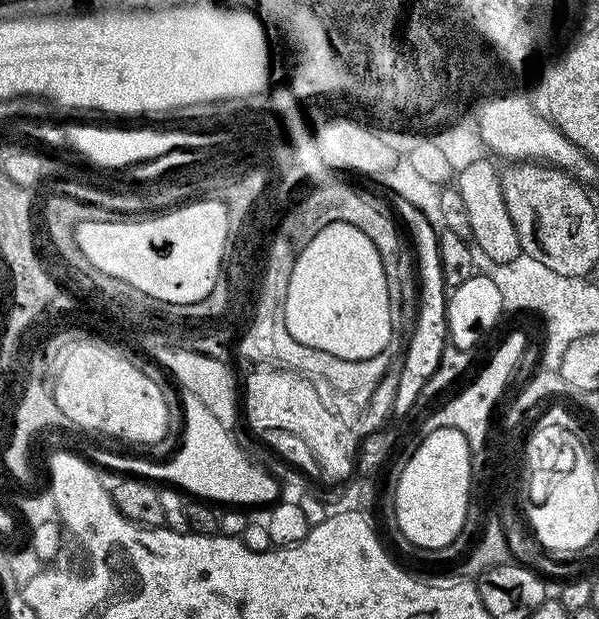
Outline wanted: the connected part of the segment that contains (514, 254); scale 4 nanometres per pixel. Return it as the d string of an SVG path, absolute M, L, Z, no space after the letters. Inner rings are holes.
M481 158L458 173L454 186L462 194L462 202L466 205L474 244L481 247L487 257L498 263L511 262L522 255L518 230L514 230L514 222L510 222L510 212L506 210L506 200L502 198L498 168L495 168L488 158Z

